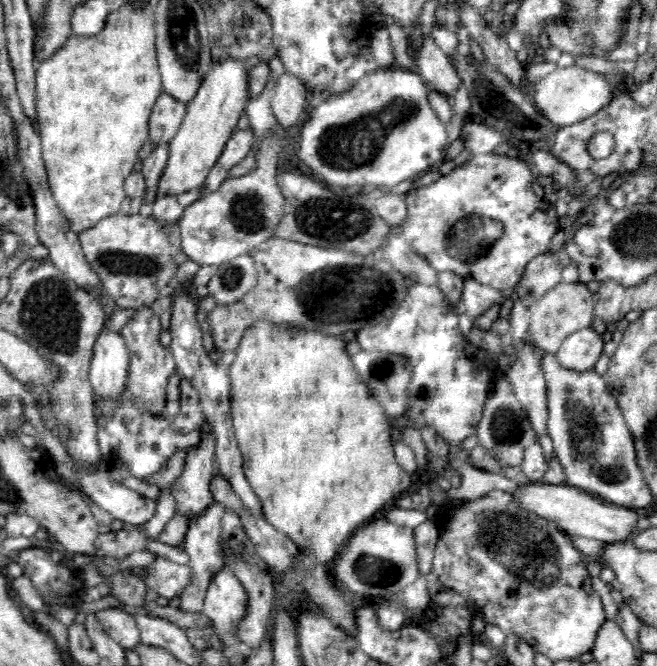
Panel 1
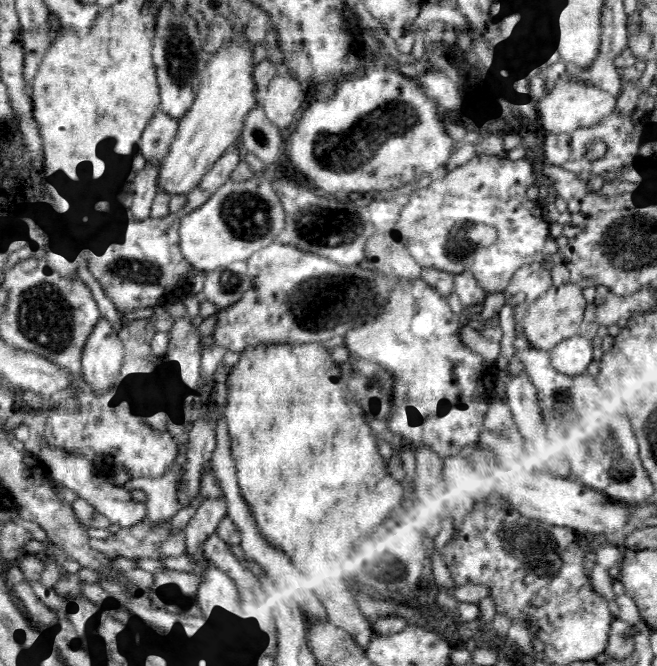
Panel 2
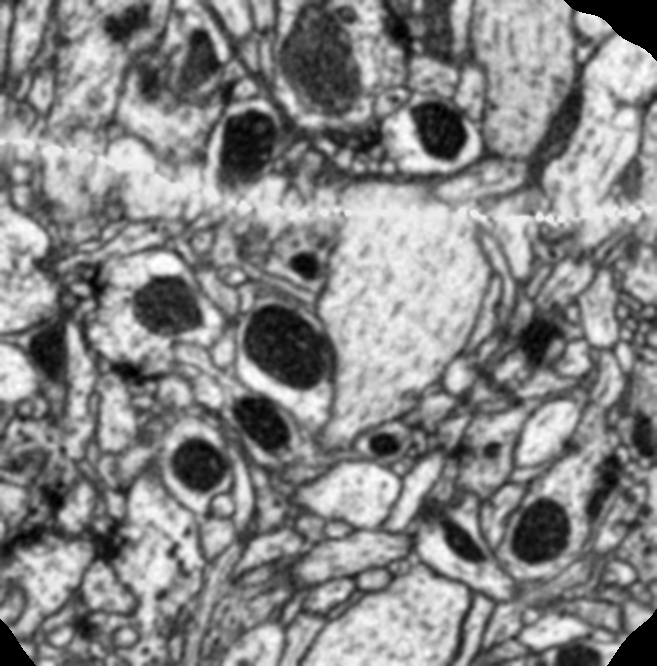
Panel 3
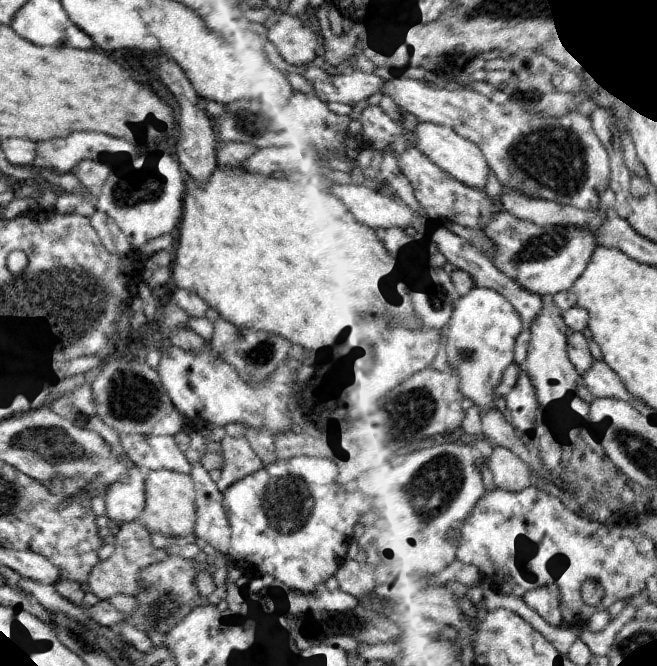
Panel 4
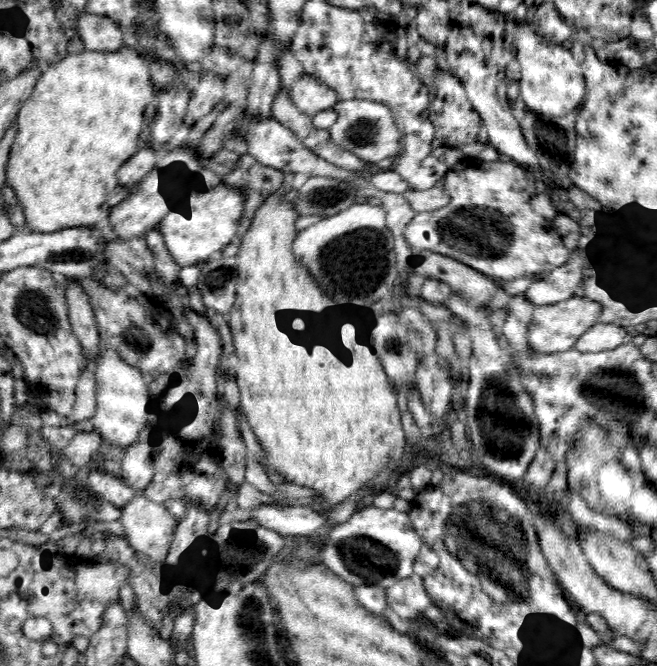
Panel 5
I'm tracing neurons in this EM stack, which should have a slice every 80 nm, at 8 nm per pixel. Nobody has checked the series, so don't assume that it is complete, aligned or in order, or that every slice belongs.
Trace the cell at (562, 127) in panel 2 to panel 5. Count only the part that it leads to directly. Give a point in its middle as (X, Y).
(549, 81)

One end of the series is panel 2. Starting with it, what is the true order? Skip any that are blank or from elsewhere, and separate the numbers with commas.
2, 1, 4, 3, 5

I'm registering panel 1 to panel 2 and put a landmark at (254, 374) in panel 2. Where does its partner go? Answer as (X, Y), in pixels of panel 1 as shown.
(260, 370)

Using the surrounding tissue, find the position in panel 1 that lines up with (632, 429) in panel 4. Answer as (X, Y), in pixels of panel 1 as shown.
(174, 42)

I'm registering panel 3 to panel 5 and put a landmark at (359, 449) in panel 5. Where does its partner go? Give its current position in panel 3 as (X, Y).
(395, 230)

